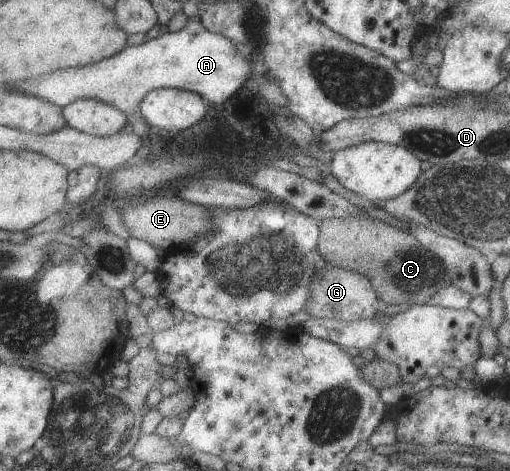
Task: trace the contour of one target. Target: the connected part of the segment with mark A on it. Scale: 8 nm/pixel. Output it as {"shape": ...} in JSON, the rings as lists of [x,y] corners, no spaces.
{"shape":[[[188,18],[186,26],[179,32],[167,32],[142,45],[127,47],[117,56],[97,64],[74,67],[64,72],[54,72],[44,80],[30,80],[18,84],[16,90],[32,92],[49,102],[66,107],[84,98],[96,98],[115,105],[123,112],[140,115],[146,96],[163,87],[177,87],[200,94],[209,103],[224,104],[240,90],[253,74],[253,64],[240,52],[232,40],[212,33],[205,28],[200,18]]]}

